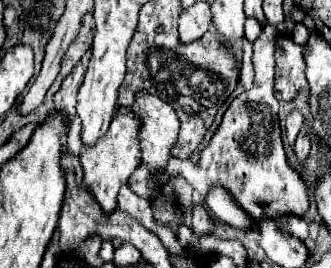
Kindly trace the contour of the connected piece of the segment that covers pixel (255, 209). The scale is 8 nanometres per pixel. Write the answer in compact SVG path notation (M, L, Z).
M265 25L263 33L257 37L253 45L253 65L255 65L255 83L249 91L243 91L233 99L229 109L223 115L221 125L211 137L209 145L201 151L199 161L179 161L169 159L165 177L159 181L181 175L187 179L193 189L197 189L203 197L213 185L225 187L231 195L241 195L243 201L239 205L255 219L277 219L281 215L297 215L301 217L309 207L307 185L301 177L289 167L283 151L281 129L279 129L279 101L273 93L273 67L275 67L275 37L277 29L273 25Z

